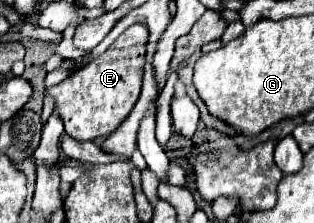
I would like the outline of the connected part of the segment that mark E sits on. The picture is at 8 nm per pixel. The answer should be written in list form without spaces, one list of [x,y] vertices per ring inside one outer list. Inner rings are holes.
[[[130,26],[102,56],[78,68],[62,84],[46,90],[46,94],[52,94],[56,98],[54,112],[58,112],[60,118],[64,120],[64,128],[70,138],[90,142],[116,132],[116,128],[124,122],[128,112],[132,112],[140,96],[146,44],[148,44],[148,28]]]

